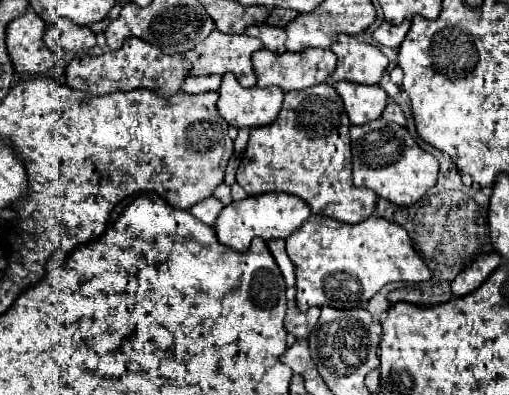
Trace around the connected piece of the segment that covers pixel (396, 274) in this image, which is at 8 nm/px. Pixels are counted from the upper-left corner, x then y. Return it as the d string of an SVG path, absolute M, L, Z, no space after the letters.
M311 214L303 228L295 230L287 238L287 254L295 264L297 276L297 308L307 310L309 306L329 306L337 310L359 308L369 302L383 286L392 282L425 282L431 278L431 272L425 260L417 254L407 230L391 220L369 216L359 224L345 224L335 218Z

